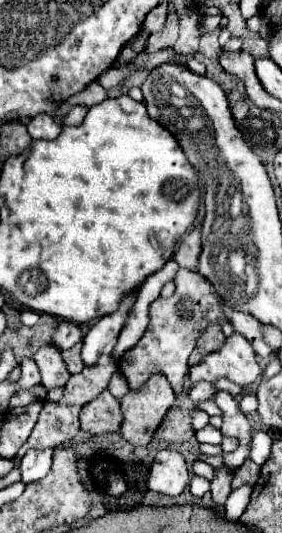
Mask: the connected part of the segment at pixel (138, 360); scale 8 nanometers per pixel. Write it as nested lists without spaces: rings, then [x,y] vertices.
[[[178,269],[174,283],[176,283],[176,291],[172,297],[168,299],[158,297],[150,305],[150,323],[142,339],[120,357],[120,371],[126,377],[128,385],[134,389],[140,387],[146,381],[146,377],[160,371],[168,377],[172,389],[180,393],[188,371],[188,357],[196,345],[196,339],[210,321],[220,323],[224,319],[218,307],[218,295],[202,275],[192,273],[188,269]]]

